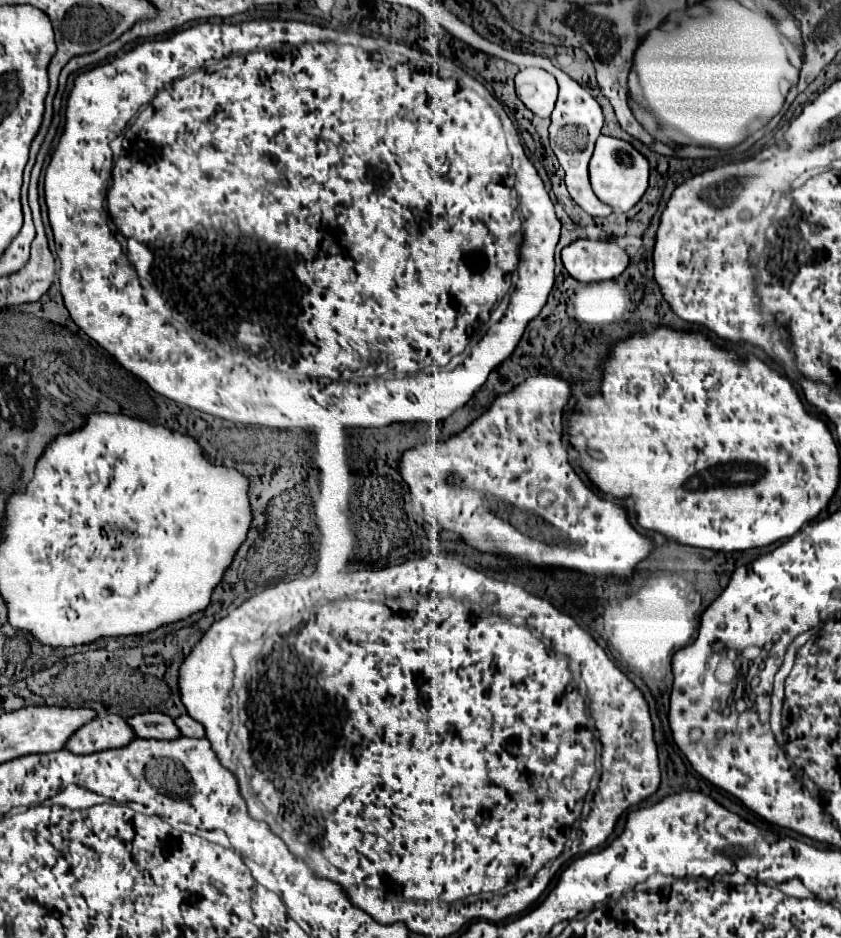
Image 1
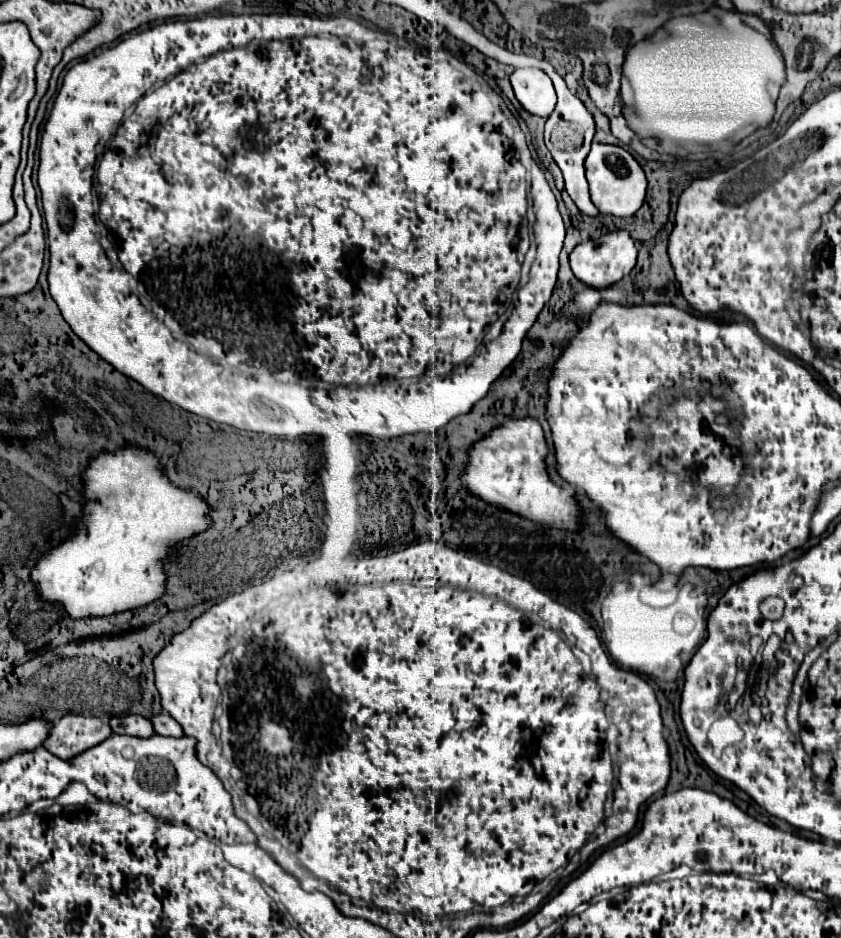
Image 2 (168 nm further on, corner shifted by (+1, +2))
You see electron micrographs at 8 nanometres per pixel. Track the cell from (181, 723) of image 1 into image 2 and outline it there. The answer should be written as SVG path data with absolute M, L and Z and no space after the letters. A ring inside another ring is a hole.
M162 712L162 714L154 716L154 718L152 718L152 724L154 724L156 734L160 734L160 736L174 736L174 738L184 736L182 726L180 726L168 712Z

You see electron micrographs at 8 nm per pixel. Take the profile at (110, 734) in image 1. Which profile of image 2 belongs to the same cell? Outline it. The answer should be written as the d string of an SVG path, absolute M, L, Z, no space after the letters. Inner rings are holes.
M68 714L52 724L44 748L62 760L70 760L76 754L104 742L110 736L112 728L108 722L102 722L100 718Z

